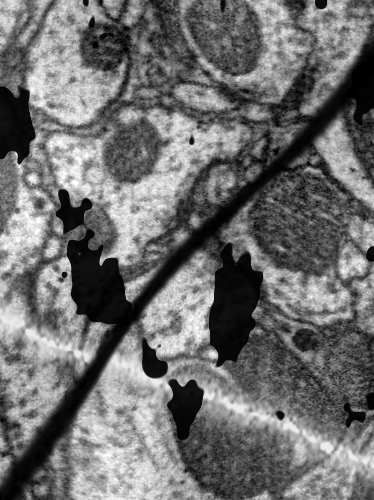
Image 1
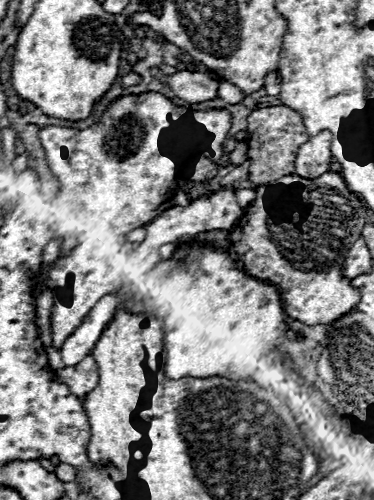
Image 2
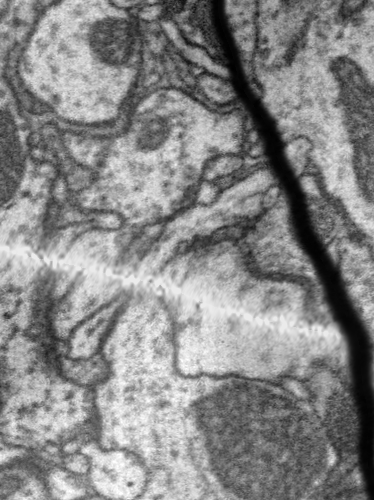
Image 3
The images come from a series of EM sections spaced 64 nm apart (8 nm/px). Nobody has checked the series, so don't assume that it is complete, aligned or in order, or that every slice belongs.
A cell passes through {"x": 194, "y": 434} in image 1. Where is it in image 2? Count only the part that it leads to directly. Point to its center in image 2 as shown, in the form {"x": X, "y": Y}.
{"x": 209, "y": 467}

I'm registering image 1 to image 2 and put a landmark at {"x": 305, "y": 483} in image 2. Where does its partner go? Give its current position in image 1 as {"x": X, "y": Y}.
{"x": 292, "y": 469}

